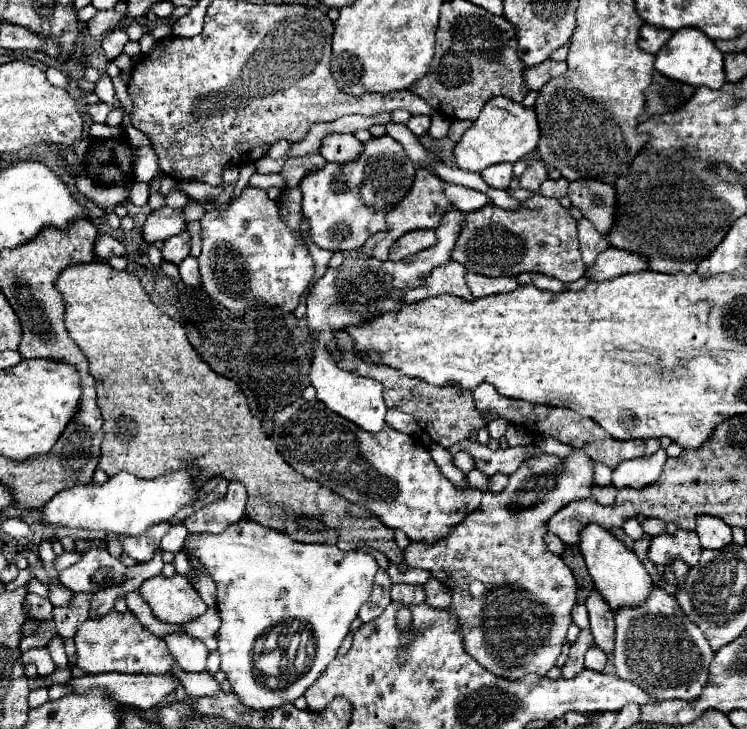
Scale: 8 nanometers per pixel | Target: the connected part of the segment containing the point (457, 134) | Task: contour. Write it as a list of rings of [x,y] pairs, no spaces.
[[[453,120],[453,122],[451,122],[451,128],[449,128],[449,138],[451,138],[453,142],[457,142],[471,124],[473,124],[471,120]]]

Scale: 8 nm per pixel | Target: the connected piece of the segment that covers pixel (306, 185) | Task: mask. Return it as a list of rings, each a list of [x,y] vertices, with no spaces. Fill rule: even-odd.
[[[391,136],[373,138],[363,144],[363,154],[353,164],[327,164],[321,170],[307,174],[299,190],[303,194],[303,218],[309,222],[311,240],[331,252],[357,250],[365,240],[385,230],[385,214],[395,208],[405,192],[409,192],[415,176],[415,166],[407,158],[403,146]]]

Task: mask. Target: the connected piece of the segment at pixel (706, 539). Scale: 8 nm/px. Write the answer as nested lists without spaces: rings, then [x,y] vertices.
[[[715,516],[697,518],[697,536],[701,538],[701,546],[709,550],[721,550],[731,544],[731,528]]]

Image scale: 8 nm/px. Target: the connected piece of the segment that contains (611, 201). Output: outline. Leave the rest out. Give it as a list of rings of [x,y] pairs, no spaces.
[[[573,180],[569,182],[569,200],[581,214],[593,222],[597,232],[607,234],[613,226],[617,194],[611,184],[599,180]]]

